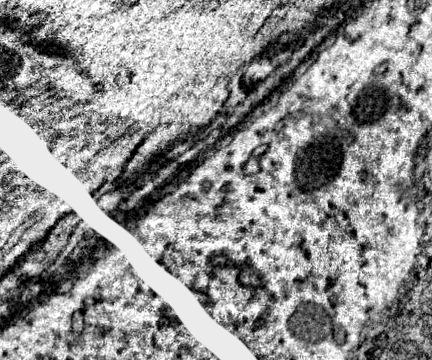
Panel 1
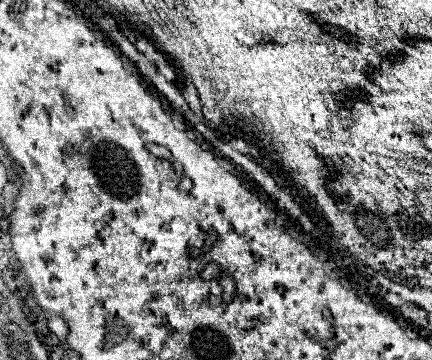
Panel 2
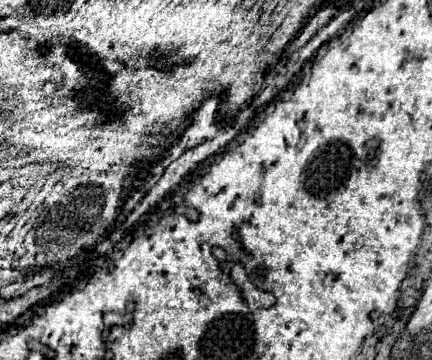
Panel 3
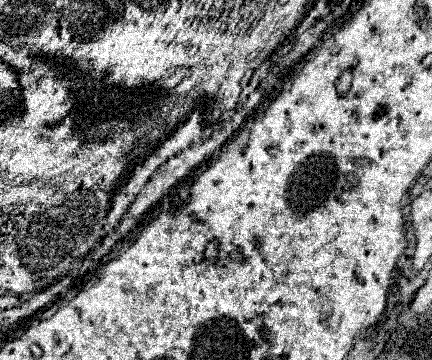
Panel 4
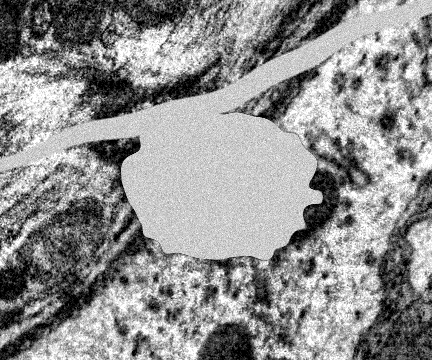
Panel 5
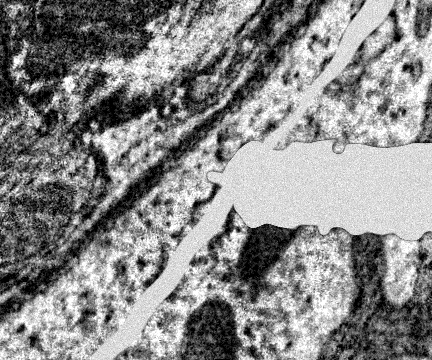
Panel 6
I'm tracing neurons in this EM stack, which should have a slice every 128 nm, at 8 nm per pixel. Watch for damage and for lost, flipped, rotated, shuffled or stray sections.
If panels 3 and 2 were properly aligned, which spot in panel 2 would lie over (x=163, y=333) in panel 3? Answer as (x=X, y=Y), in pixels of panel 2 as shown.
(x=277, y=342)

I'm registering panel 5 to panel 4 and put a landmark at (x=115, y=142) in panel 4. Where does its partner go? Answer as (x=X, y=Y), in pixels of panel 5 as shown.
(x=118, y=151)

